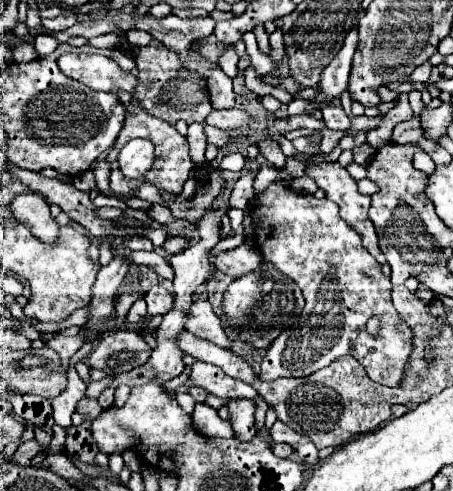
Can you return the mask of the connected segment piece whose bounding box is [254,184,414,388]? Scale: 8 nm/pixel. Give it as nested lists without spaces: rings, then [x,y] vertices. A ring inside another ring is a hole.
[[[270,184],[268,190],[256,198],[254,206],[254,216],[258,218],[256,246],[260,254],[266,260],[274,262],[274,266],[286,276],[290,276],[300,286],[306,298],[300,322],[296,326],[290,326],[288,330],[282,330],[280,336],[266,350],[260,378],[304,378],[320,368],[326,368],[336,358],[350,354],[366,368],[368,376],[374,382],[392,388],[400,386],[414,348],[414,330],[406,322],[402,322],[400,314],[390,302],[390,278],[382,274],[378,260],[362,246],[362,238],[358,238],[358,234],[340,218],[338,206],[328,198],[318,200],[312,194],[298,194],[292,188],[278,184]],[[370,318],[380,320],[380,336],[368,336],[366,324]]]

